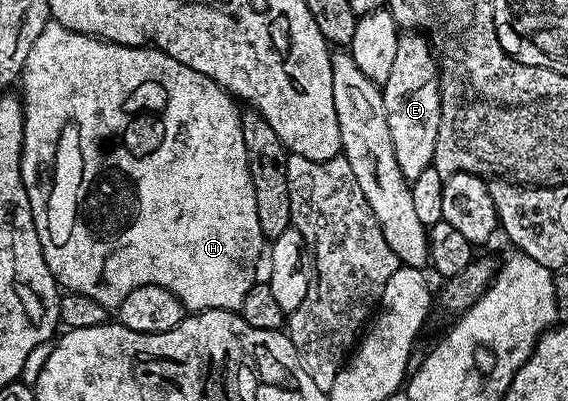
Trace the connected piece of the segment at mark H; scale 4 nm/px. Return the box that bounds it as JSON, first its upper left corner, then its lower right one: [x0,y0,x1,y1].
[19,20,267,311]

